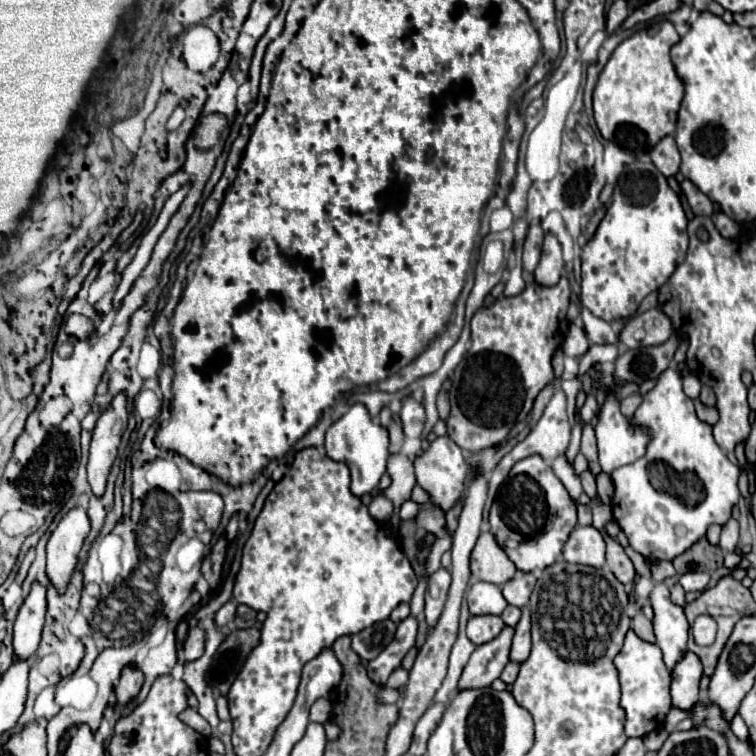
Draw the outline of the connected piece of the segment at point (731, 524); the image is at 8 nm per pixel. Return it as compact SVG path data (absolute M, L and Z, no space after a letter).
M731 518L731 520L723 526L719 546L721 546L723 550L733 552L733 550L735 550L735 546L737 546L737 540L739 540L739 522L737 522L735 518Z

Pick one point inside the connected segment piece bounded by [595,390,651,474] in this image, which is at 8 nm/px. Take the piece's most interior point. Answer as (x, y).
(619, 441)

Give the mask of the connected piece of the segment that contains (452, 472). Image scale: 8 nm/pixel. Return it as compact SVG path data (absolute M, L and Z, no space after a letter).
M449 436L437 438L431 442L429 450L423 452L417 460L415 460L415 474L417 474L417 482L429 492L433 504L437 504L439 508L449 510L463 494L465 490L465 476L467 476L467 460L461 448L457 448L457 444L453 444L453 440L449 440Z

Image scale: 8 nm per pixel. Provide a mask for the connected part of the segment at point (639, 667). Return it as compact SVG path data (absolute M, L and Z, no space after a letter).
M629 630L621 652L615 656L615 666L619 670L619 680L621 680L621 706L627 714L625 734L641 738L661 728L667 712L671 710L671 694L669 694L671 672L663 662L661 648L657 648L657 644L649 644L637 638L637 634Z

